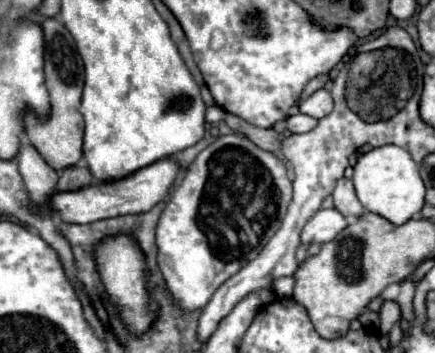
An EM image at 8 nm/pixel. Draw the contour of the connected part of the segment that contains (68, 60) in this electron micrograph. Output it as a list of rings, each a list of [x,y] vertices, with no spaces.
[[[45,18],[41,22],[45,32],[45,82],[51,96],[51,118],[47,122],[39,122],[33,112],[25,114],[25,130],[29,142],[43,156],[43,160],[57,172],[75,166],[79,162],[81,146],[83,146],[83,116],[79,112],[81,94],[83,94],[83,62],[77,52],[73,36],[57,18]]]

